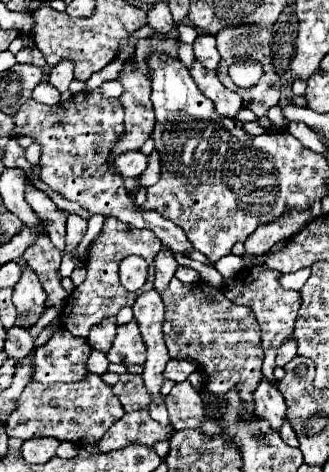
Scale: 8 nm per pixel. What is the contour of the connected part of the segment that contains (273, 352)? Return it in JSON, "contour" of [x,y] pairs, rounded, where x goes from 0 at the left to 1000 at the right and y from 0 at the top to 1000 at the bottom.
{"contour":[[[769,564],[769,568],[739,568],[720,585],[714,597],[702,606],[684,610],[684,627],[714,640],[714,644],[739,644],[757,648],[775,661],[775,674],[793,691],[793,733],[805,746],[799,758],[799,797],[836,814],[830,801],[830,780],[836,780],[836,754],[842,754],[842,737],[891,708],[897,695],[897,674],[915,648],[915,627],[897,614],[866,614],[848,602],[848,576],[830,576],[805,564]]]}

